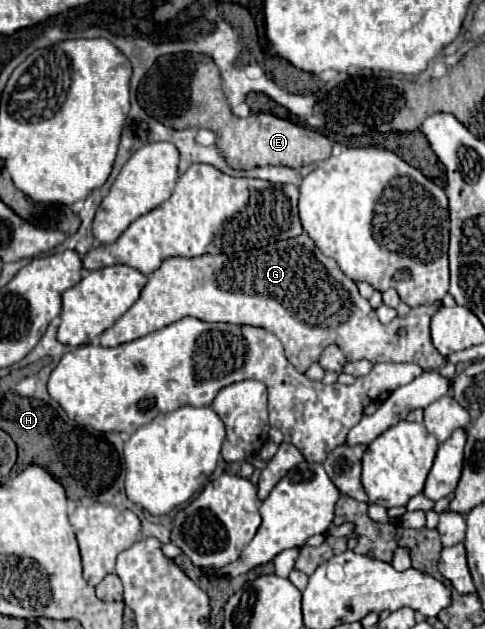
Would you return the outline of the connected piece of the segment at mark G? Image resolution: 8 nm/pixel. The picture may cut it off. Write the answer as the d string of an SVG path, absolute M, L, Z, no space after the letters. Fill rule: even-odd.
M302 233L300 237L292 237L290 241L276 241L274 245L262 249L250 249L236 257L226 255L200 255L200 257L168 257L162 265L148 277L146 287L140 293L140 299L110 327L102 333L100 343L104 347L116 347L128 343L132 339L144 337L152 331L158 331L182 317L196 317L202 321L226 321L236 325L254 325L272 331L284 345L288 361L300 371L306 373L308 367L318 361L322 349L330 343L338 345L348 361L366 359L370 363L416 363L424 371L426 369L440 369L446 359L434 349L430 339L430 321L432 315L442 309L442 301L434 301L428 305L414 307L406 317L396 317L392 323L384 325L378 321L376 311L358 293L358 287L352 279L348 279L338 263L316 247L316 243ZM406 327L406 337L398 337L396 329Z

